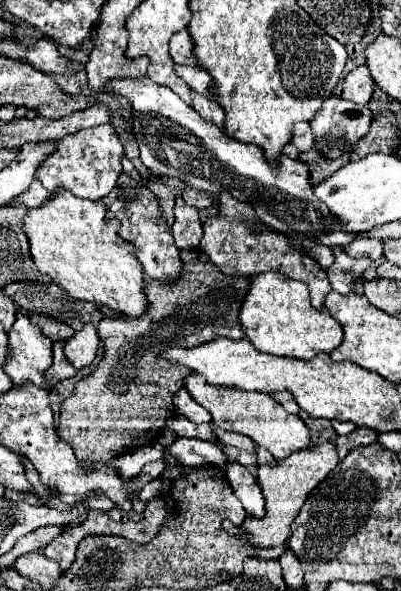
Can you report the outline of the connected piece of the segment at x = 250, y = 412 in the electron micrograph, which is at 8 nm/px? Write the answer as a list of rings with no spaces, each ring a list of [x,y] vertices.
[[[192,373],[184,385],[190,391],[190,395],[204,409],[210,411],[210,415],[218,427],[222,427],[226,431],[236,431],[236,433],[242,433],[242,435],[254,439],[260,447],[266,447],[274,455],[276,461],[282,461],[288,455],[292,455],[294,451],[308,449],[312,445],[308,425],[298,415],[286,413],[284,407],[280,407],[280,403],[276,403],[270,395],[240,393],[238,389],[212,389],[204,381],[204,377],[200,377],[196,373]]]

